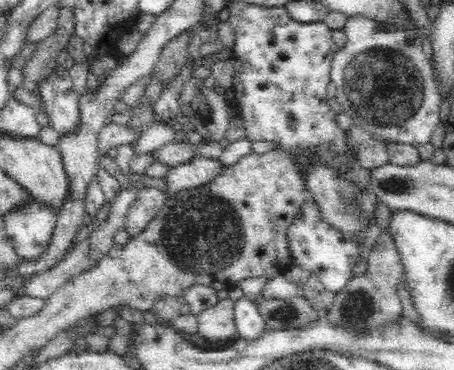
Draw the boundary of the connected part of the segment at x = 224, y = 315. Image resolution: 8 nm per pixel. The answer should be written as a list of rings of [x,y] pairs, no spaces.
[[[230,298],[218,301],[216,305],[196,314],[197,333],[210,339],[230,339],[237,332],[234,322],[234,301]]]

